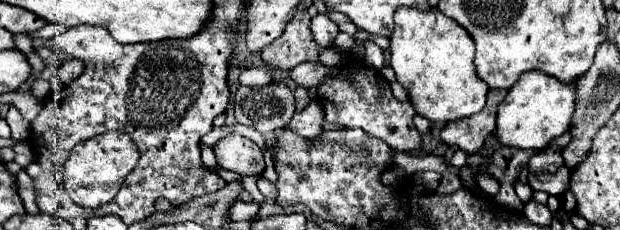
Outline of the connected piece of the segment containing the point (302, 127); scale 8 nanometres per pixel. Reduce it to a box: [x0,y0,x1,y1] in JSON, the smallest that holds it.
[290,100,324,138]

